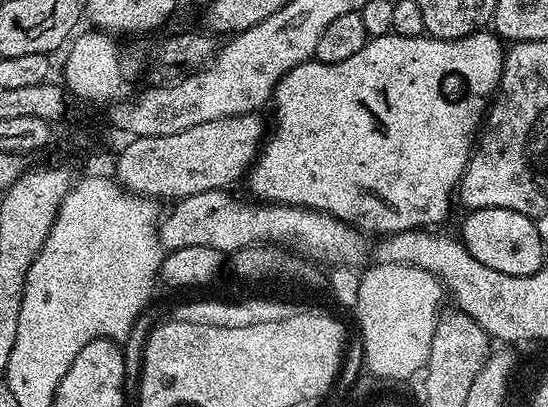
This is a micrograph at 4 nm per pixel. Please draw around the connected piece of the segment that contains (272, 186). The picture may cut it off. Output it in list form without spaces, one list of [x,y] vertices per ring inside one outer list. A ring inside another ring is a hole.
[[[391,31],[383,37],[369,38],[366,45],[360,47],[356,55],[344,59],[344,63],[329,65],[311,59],[292,67],[292,71],[285,73],[274,87],[274,134],[265,138],[254,164],[248,170],[250,189],[255,193],[253,196],[266,203],[298,205],[301,209],[316,209],[319,213],[328,213],[366,235],[389,235],[409,229],[441,226],[438,224],[450,213],[450,197],[452,201],[458,188],[458,180],[462,178],[462,173],[470,161],[470,154],[476,144],[476,134],[488,112],[488,102],[498,88],[498,81],[502,77],[503,56],[503,42],[490,31],[479,31],[451,41],[429,35],[405,37]]]

